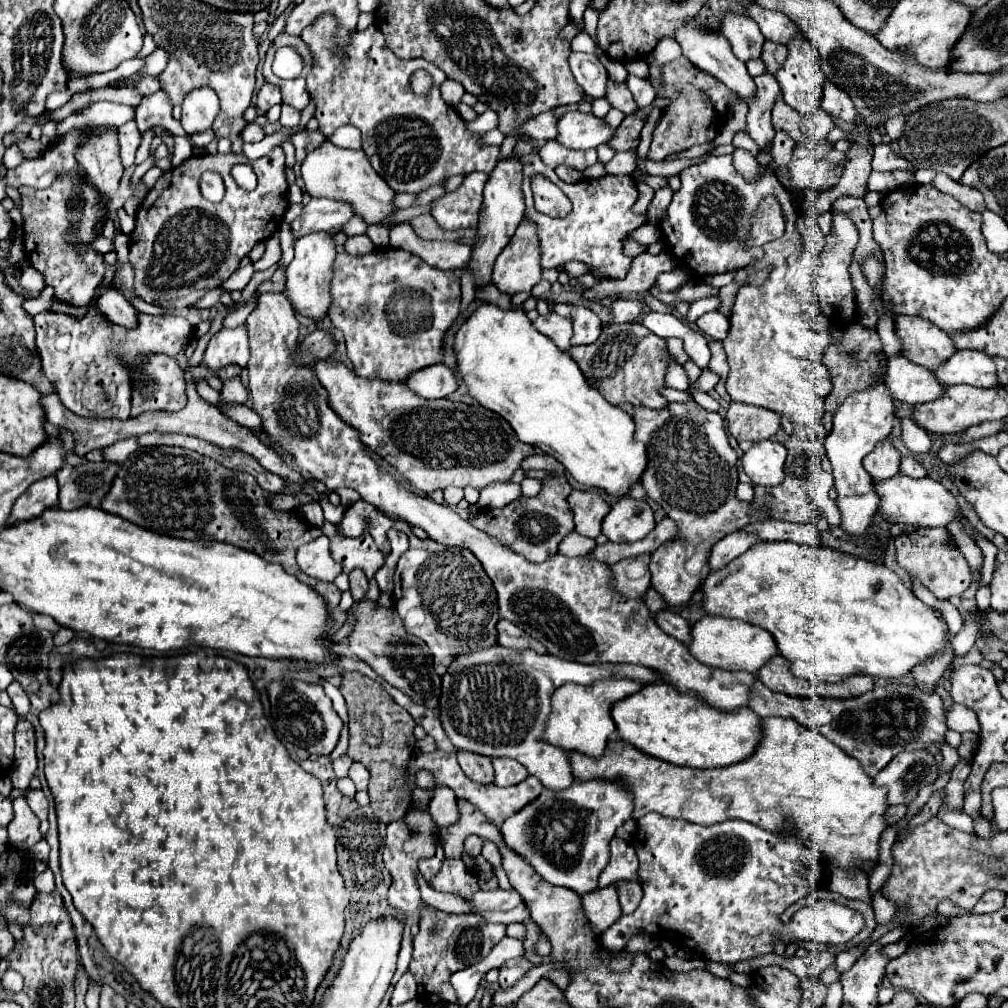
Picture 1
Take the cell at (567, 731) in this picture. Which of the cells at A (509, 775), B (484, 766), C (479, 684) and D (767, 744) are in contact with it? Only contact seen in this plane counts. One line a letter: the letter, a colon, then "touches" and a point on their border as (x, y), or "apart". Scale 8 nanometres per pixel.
A: apart
B: apart
C: touches (582, 685)
D: touches (592, 756)

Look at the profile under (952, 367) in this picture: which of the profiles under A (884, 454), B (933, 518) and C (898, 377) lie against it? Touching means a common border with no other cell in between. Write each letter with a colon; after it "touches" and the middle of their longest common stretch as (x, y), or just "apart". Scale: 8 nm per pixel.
A: apart
B: apart
C: touches (939, 379)

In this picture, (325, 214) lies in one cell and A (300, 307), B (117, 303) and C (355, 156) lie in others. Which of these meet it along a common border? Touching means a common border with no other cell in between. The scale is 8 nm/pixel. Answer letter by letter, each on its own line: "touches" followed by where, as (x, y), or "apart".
A: touches (311, 233)
B: apart
C: touches (336, 200)

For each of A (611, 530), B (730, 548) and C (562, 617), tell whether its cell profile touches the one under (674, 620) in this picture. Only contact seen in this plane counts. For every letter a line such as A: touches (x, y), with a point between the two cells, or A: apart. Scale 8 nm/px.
A: apart
B: apart
C: touches (669, 634)

